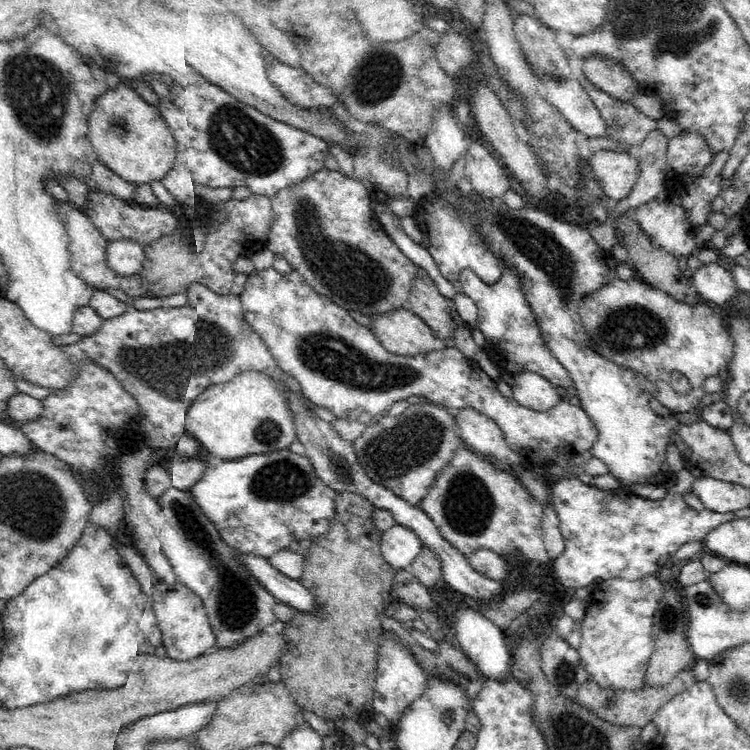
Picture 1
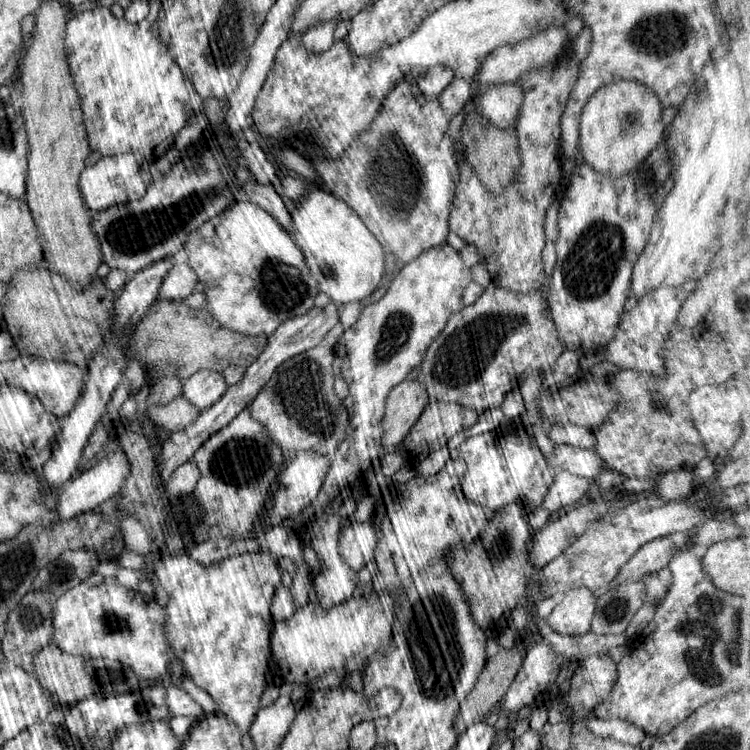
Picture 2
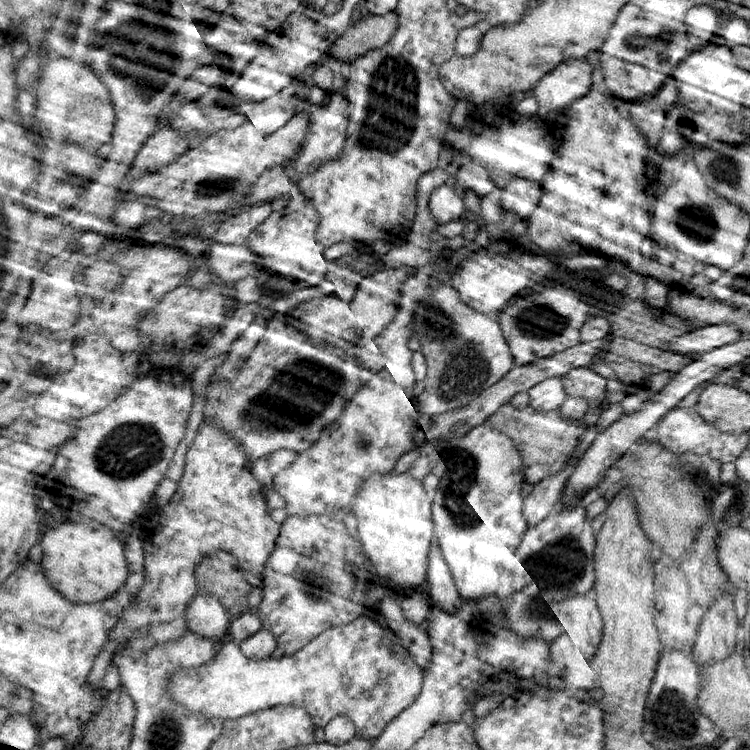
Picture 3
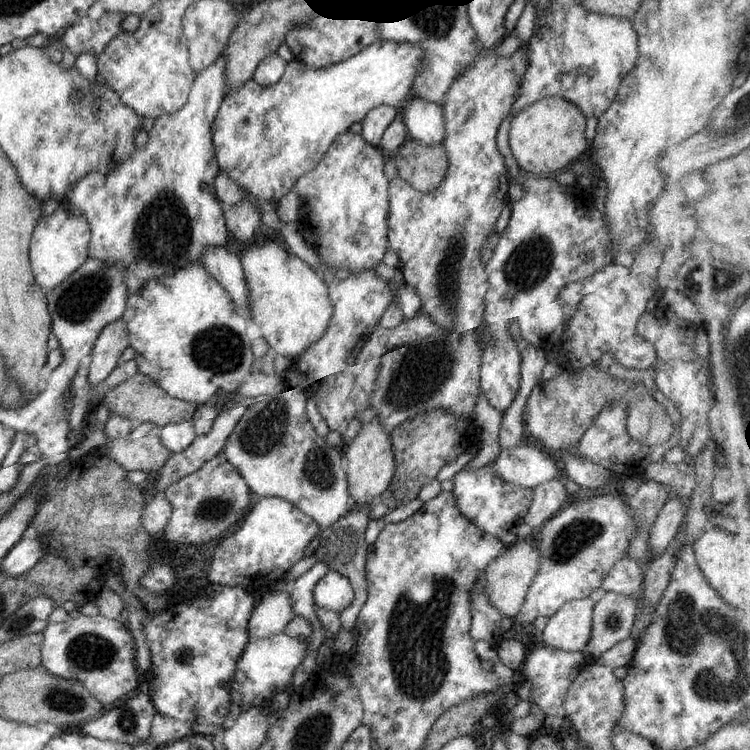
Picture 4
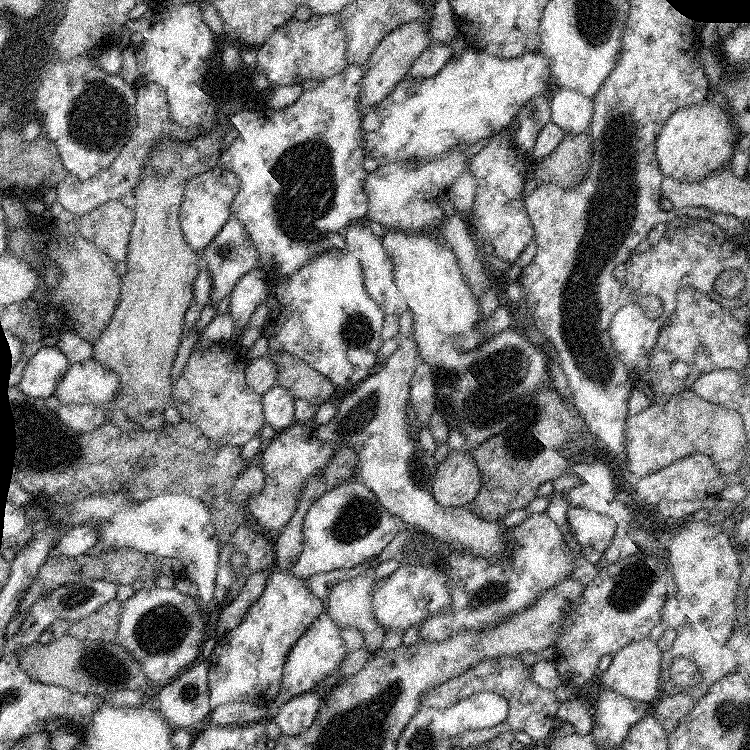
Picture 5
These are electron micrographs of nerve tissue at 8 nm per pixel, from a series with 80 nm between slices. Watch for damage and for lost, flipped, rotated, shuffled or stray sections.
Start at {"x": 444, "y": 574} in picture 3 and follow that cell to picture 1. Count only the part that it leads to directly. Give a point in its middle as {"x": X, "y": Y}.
{"x": 183, "y": 472}

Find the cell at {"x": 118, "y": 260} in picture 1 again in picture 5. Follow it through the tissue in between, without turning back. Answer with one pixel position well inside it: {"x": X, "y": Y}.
{"x": 572, "y": 111}

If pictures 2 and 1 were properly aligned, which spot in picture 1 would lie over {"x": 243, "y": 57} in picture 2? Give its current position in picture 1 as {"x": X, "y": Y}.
{"x": 43, "y": 483}

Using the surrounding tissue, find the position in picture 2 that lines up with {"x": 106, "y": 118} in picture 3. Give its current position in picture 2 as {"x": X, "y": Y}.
{"x": 712, "y": 563}

